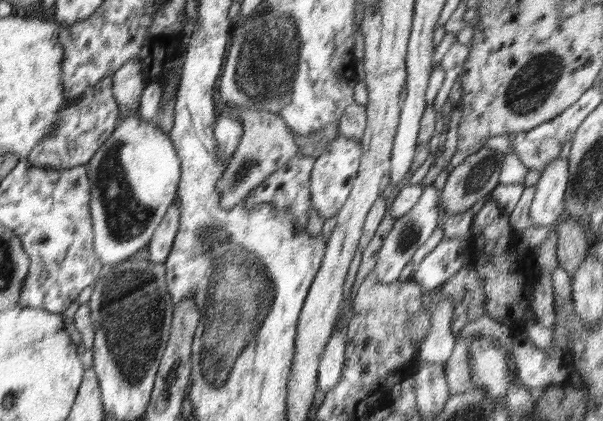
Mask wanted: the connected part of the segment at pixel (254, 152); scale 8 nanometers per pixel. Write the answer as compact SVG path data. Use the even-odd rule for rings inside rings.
M224 107L222 108L222 117L232 117L238 119L244 127L240 143L233 153L230 164L226 165L226 172L218 180L216 191L222 195L219 206L222 209L230 210L234 208L241 200L246 197L258 184L262 184L278 168L284 166L288 160L294 156L300 156L300 149L294 141L293 131L285 124L280 116L270 112L258 112L252 108Z

